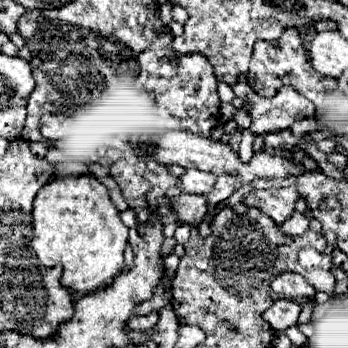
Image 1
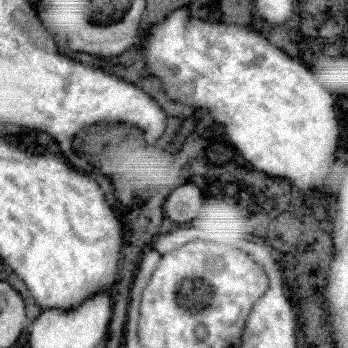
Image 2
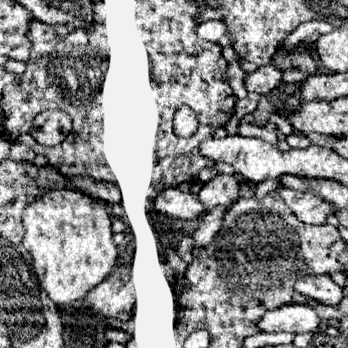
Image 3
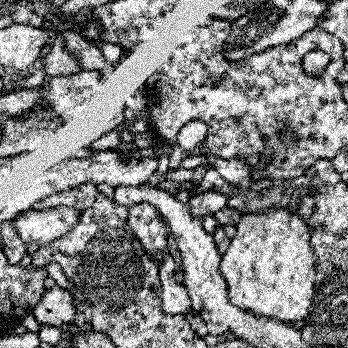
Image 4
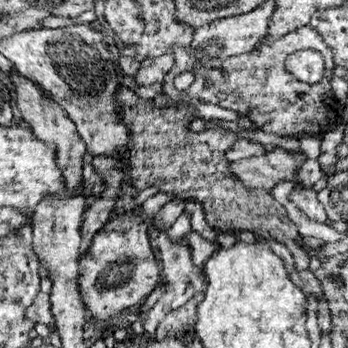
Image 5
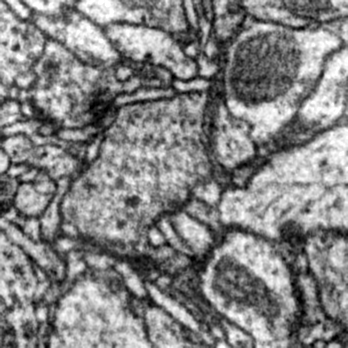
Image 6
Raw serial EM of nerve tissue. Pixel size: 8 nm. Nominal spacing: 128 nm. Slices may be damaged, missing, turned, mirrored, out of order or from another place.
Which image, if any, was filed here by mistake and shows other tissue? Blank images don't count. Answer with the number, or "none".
2

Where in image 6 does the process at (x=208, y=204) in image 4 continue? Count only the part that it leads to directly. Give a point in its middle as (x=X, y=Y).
(x=57, y=162)

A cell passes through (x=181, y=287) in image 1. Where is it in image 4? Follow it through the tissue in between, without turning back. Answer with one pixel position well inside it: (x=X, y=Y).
(x=102, y=258)

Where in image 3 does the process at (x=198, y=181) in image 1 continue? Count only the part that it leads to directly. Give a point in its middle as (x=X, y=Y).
(x=224, y=191)

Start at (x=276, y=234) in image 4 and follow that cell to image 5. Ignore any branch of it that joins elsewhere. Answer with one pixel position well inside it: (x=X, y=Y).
(x=251, y=323)

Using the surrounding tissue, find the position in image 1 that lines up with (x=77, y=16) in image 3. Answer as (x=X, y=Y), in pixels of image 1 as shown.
(x=84, y=15)

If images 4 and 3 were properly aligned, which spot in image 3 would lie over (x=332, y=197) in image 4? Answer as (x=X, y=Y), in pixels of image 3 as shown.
(x=12, y=191)

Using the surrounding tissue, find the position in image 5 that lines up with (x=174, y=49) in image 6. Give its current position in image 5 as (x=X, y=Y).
(x=174, y=50)

